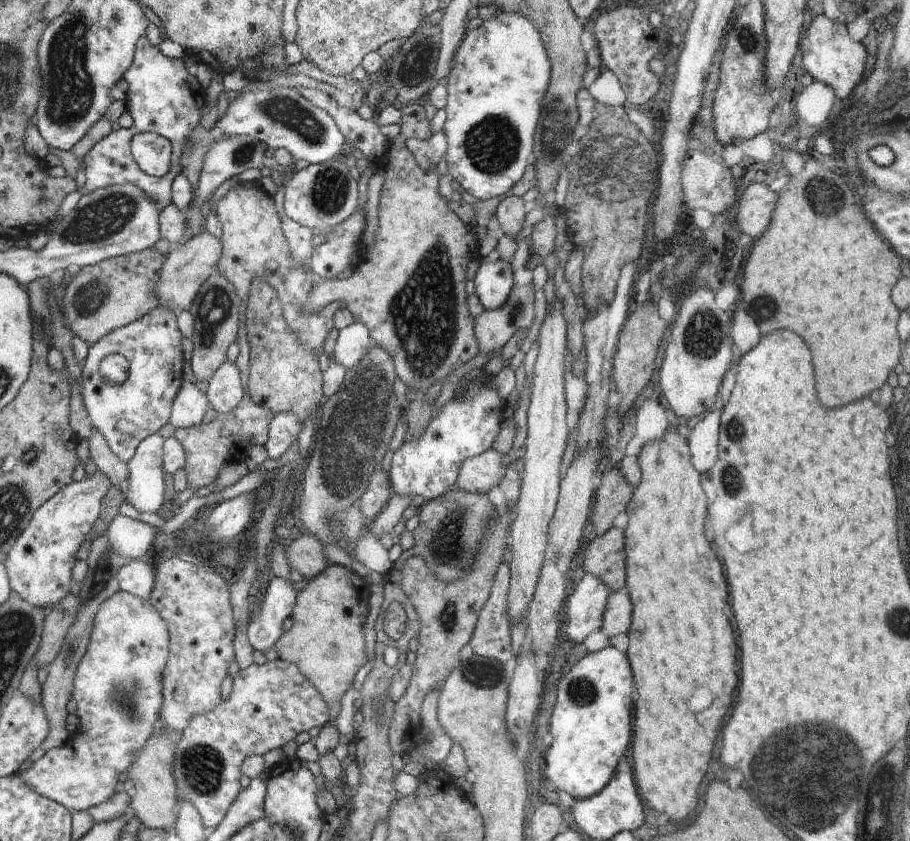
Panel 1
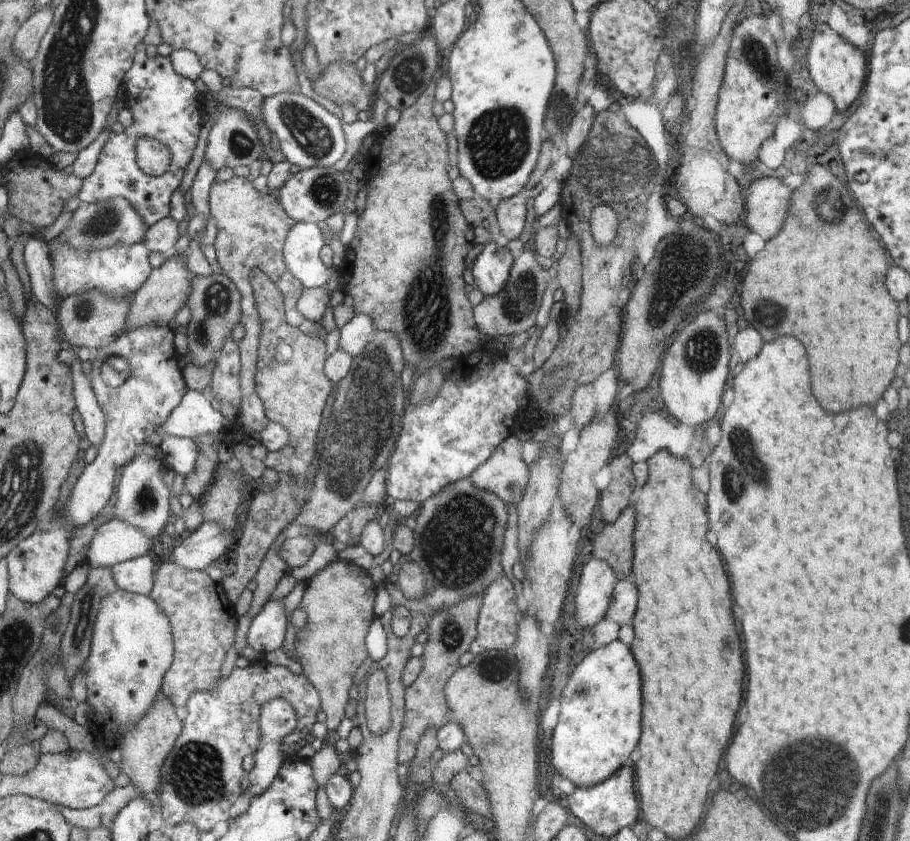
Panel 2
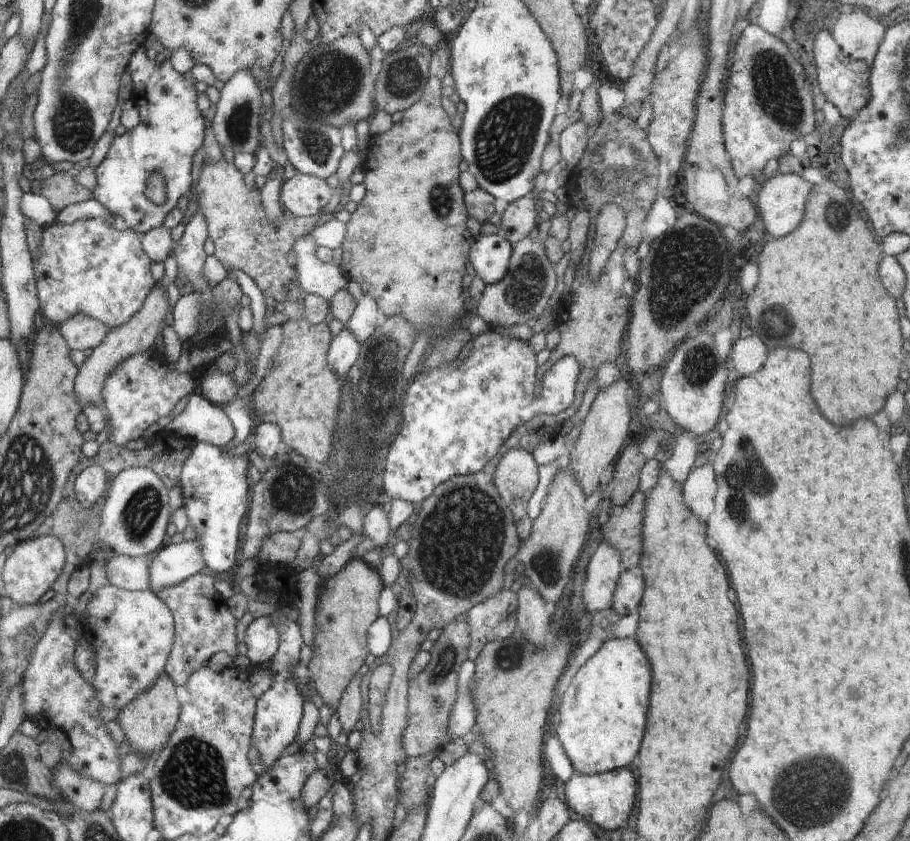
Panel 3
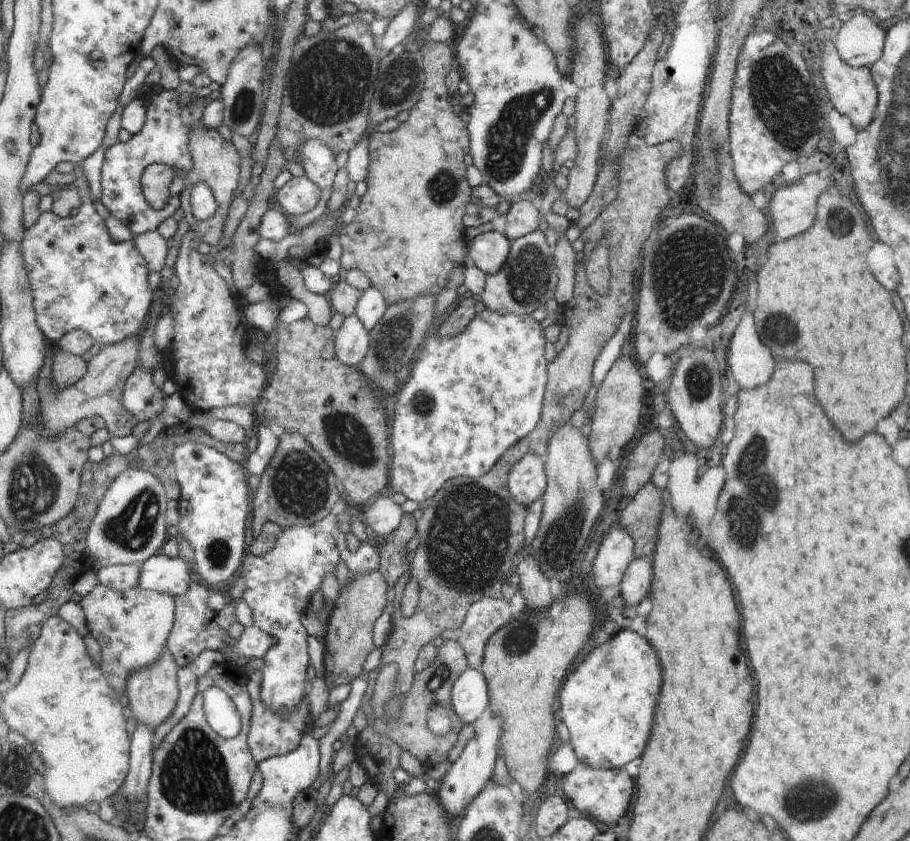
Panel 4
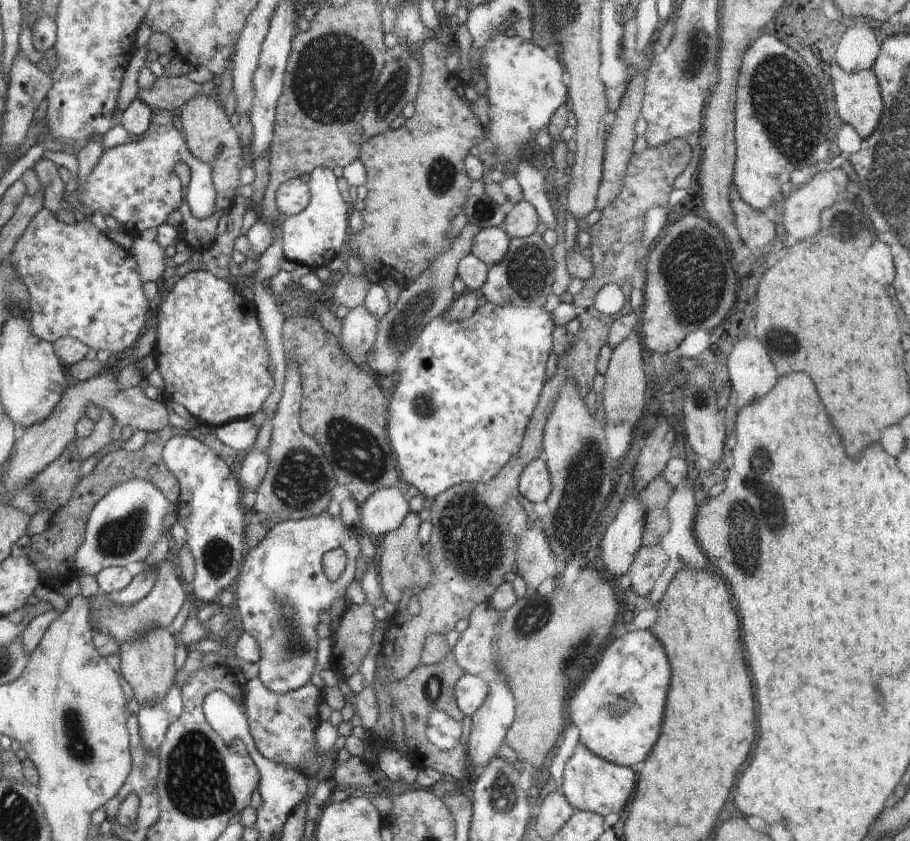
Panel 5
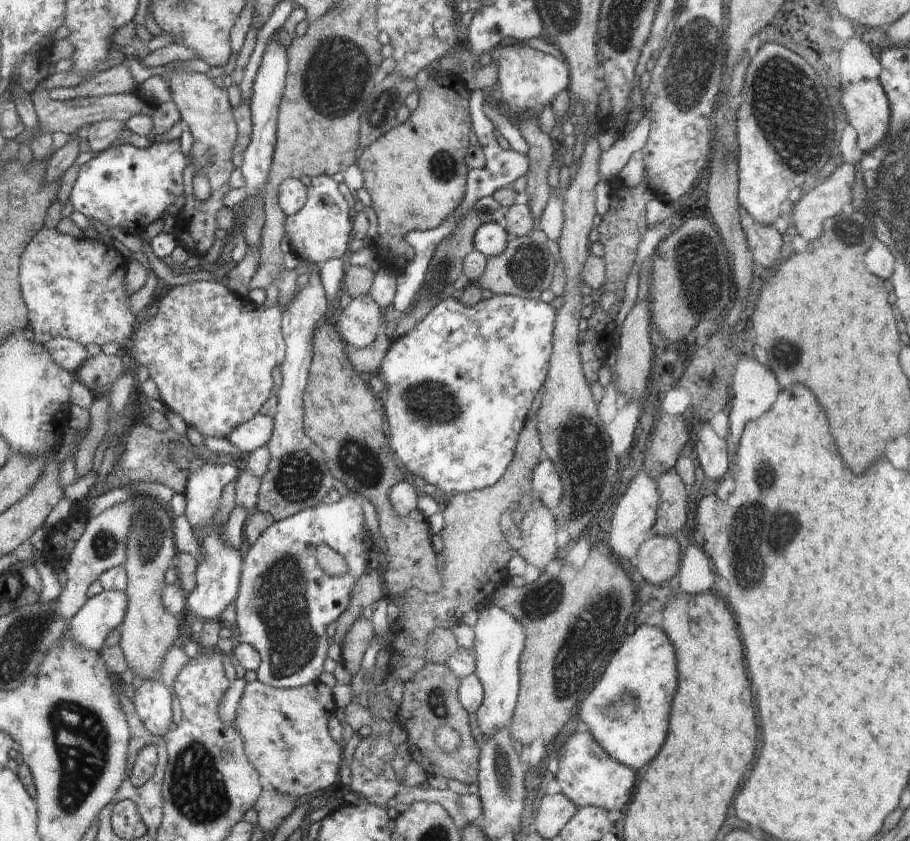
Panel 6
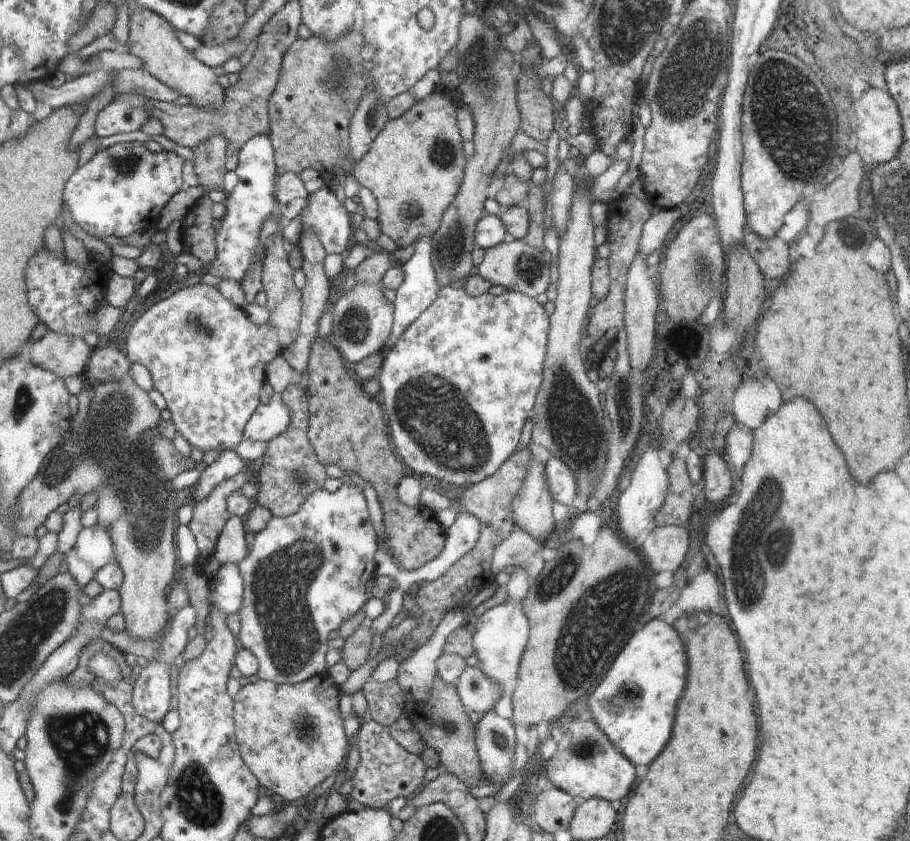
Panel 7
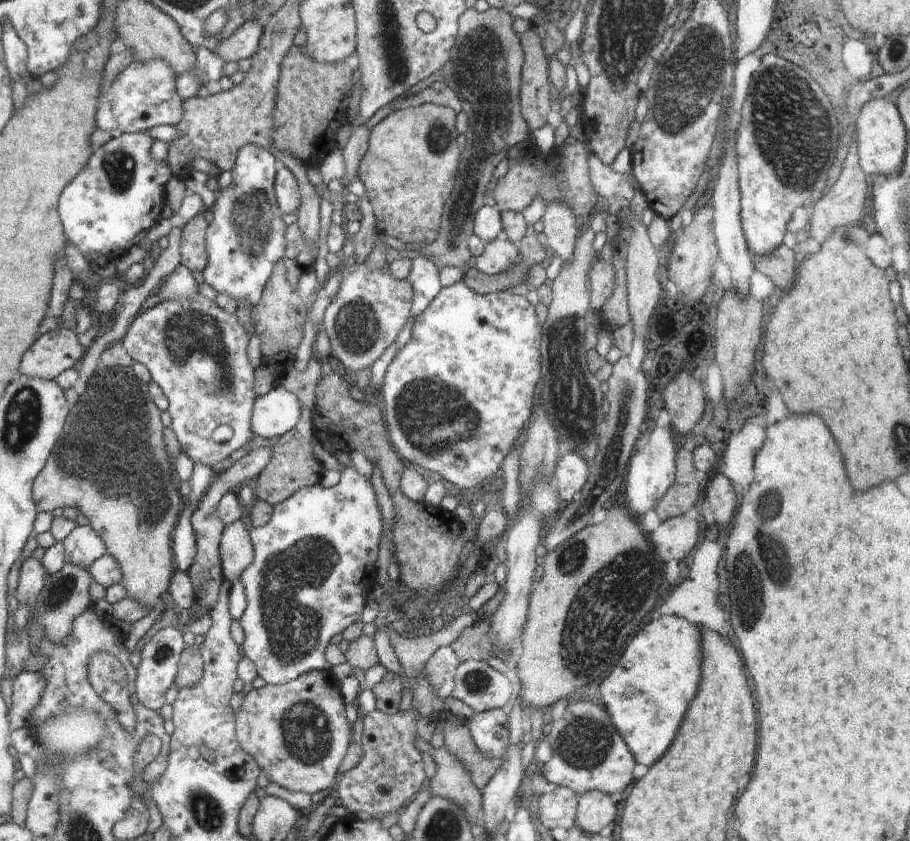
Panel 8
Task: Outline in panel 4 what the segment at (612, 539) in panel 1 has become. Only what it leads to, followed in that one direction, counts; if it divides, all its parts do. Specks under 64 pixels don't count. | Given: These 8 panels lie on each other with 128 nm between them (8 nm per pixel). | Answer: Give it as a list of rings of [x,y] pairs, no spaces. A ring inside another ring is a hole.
[[[649,480],[632,497],[613,523],[626,528],[634,540],[634,558],[651,558],[658,540],[658,520],[662,514],[662,490]]]

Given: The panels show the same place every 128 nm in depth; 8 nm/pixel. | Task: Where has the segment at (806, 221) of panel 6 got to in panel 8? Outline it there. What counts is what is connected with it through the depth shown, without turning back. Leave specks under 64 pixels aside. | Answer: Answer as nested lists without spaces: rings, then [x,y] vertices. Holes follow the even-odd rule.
[[[850,142],[848,145],[848,151],[846,152],[845,159],[843,160],[842,172],[839,172],[839,176],[836,178],[836,184],[830,188],[830,192],[818,200],[814,204],[814,210],[812,210],[812,218],[810,218],[810,228],[807,228],[805,235],[808,235],[816,240],[816,242],[826,242],[832,234],[840,227],[853,227],[860,223],[863,216],[864,204],[866,198],[869,196],[870,181],[868,175],[860,168],[859,158],[857,154],[857,144],[855,142]]]

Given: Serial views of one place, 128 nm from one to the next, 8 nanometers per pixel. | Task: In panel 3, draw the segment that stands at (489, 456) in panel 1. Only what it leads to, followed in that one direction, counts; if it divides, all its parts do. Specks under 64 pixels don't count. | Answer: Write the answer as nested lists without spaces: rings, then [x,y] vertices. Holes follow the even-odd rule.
[[[512,448],[499,460],[492,478],[502,500],[512,510],[521,541],[530,538],[532,520],[526,513],[526,506],[540,480],[538,466],[531,452]]]

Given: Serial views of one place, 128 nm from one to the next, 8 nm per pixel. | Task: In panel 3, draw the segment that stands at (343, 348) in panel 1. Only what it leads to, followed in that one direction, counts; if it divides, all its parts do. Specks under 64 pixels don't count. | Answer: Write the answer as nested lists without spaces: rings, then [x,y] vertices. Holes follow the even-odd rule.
[[[362,296],[345,327],[356,336],[354,340],[364,344],[383,320],[384,316],[376,306],[376,300],[372,296]]]

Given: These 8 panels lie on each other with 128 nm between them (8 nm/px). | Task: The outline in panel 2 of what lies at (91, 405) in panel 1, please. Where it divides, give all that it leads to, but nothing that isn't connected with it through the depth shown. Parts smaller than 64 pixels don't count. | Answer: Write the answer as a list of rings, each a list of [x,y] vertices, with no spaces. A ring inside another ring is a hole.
[[[146,324],[146,326],[134,328],[130,332],[128,330],[122,331],[110,344],[93,351],[90,360],[89,379],[94,396],[96,396],[105,418],[105,433],[102,444],[98,447],[96,458],[83,468],[82,474],[77,478],[66,507],[60,511],[54,509],[46,522],[40,522],[30,536],[22,540],[16,548],[13,548],[7,554],[9,590],[16,598],[26,603],[38,604],[46,597],[50,597],[52,591],[62,585],[70,550],[70,530],[74,526],[86,526],[94,520],[94,517],[100,515],[100,511],[108,504],[108,500],[114,492],[114,476],[118,464],[129,463],[140,451],[144,440],[155,432],[157,426],[164,426],[170,413],[180,404],[187,388],[183,372],[179,366],[182,356],[175,350],[174,337],[175,330],[170,324]],[[110,356],[122,356],[130,364],[130,377],[117,388],[110,388],[110,386],[104,384],[100,377],[100,367],[105,359],[110,358]]]

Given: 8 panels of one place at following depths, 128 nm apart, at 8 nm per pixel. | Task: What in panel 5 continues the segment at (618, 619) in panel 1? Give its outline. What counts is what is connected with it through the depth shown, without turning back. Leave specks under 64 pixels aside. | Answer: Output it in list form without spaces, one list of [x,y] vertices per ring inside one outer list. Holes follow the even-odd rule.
[[[641,546],[632,561],[629,575],[630,587],[641,597],[648,596],[654,582],[658,580],[663,570],[668,568],[668,555],[656,546]]]

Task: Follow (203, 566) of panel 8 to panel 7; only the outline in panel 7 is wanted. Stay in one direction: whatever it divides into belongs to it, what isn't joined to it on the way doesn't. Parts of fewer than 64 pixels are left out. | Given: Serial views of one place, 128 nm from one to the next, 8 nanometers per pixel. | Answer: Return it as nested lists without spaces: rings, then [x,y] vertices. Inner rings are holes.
[[[251,464],[249,467],[244,467],[244,470],[234,478],[228,478],[217,484],[208,498],[193,505],[193,515],[187,525],[194,534],[200,556],[211,557],[206,567],[199,566],[199,569],[207,576],[207,582],[210,582],[209,574],[215,565],[213,554],[218,536],[226,521],[231,517],[227,506],[228,496],[236,490],[246,488],[253,476],[255,476],[255,470]]]

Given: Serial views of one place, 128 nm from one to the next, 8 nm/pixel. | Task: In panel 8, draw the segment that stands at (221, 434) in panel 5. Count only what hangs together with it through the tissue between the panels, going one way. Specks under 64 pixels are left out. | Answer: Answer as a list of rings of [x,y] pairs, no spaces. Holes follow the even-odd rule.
[[[274,387],[254,401],[251,431],[258,439],[280,438],[300,420],[303,404],[288,390]]]

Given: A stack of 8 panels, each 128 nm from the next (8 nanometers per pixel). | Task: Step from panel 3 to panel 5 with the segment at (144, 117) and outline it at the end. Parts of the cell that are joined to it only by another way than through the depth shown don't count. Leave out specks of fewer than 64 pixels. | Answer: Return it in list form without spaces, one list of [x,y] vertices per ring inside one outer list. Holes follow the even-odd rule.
[[[152,110],[151,124],[144,138],[105,150],[76,194],[78,201],[90,212],[98,211],[103,217],[110,216],[118,221],[130,238],[165,224],[168,215],[179,210],[184,199],[196,219],[209,218],[215,210],[216,192],[211,165],[189,152],[185,138],[173,124],[173,113]],[[179,163],[186,165],[191,173],[186,190],[174,171]]]

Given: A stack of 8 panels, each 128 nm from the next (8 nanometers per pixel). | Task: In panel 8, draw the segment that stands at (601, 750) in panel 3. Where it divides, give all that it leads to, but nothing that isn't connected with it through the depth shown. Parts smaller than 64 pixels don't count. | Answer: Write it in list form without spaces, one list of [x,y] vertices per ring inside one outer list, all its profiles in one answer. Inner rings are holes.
[[[662,616],[630,640],[620,662],[602,682],[596,700],[610,714],[637,764],[652,766],[674,742],[682,716],[696,696],[702,668],[700,628],[678,616]]]

